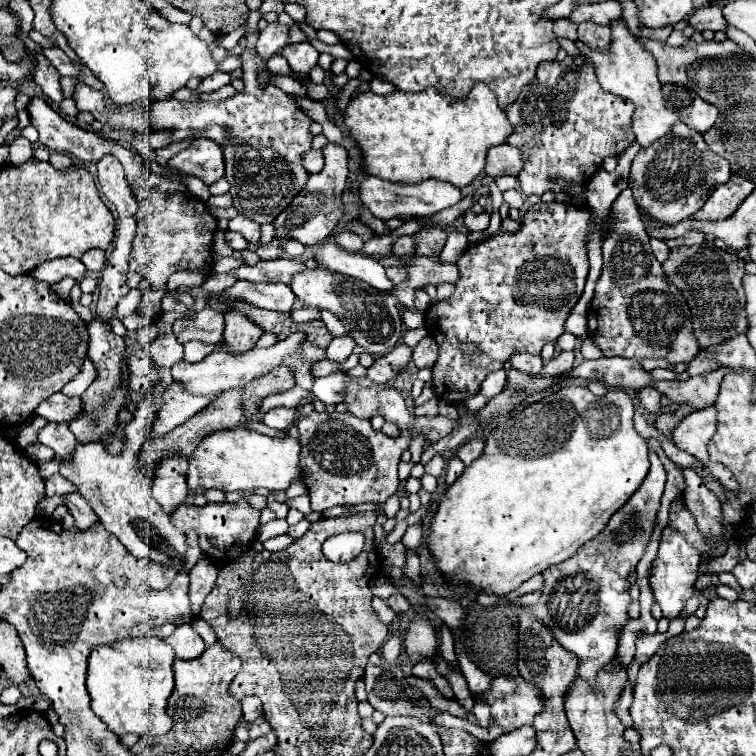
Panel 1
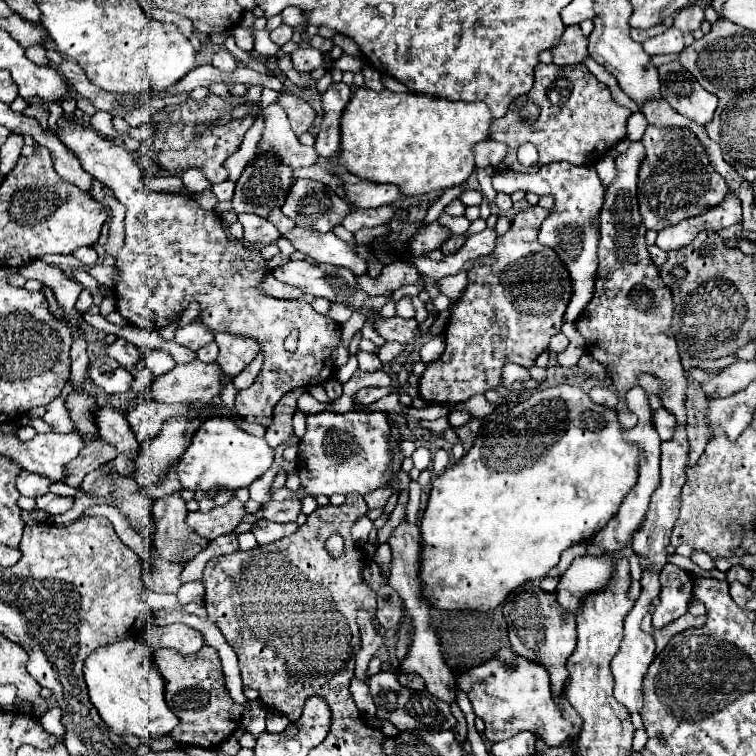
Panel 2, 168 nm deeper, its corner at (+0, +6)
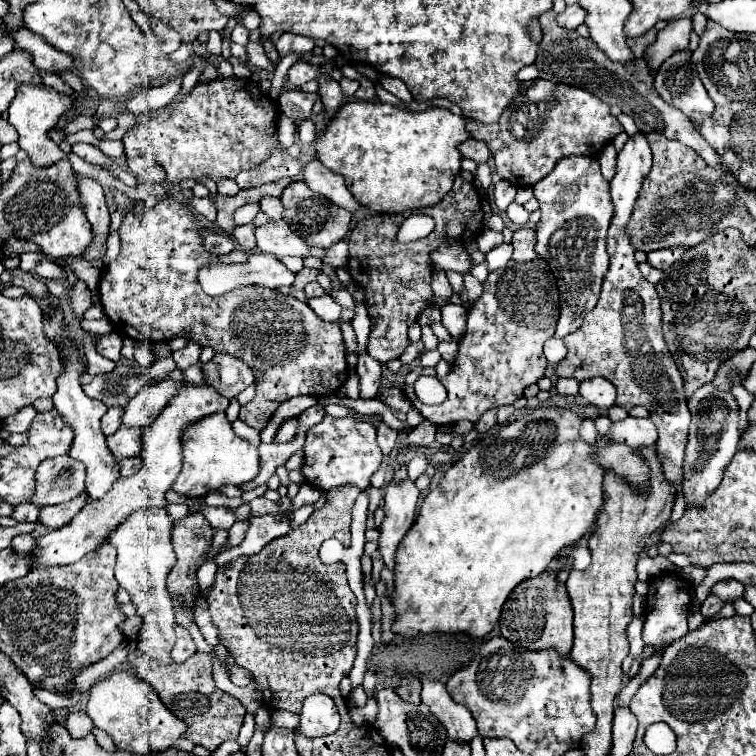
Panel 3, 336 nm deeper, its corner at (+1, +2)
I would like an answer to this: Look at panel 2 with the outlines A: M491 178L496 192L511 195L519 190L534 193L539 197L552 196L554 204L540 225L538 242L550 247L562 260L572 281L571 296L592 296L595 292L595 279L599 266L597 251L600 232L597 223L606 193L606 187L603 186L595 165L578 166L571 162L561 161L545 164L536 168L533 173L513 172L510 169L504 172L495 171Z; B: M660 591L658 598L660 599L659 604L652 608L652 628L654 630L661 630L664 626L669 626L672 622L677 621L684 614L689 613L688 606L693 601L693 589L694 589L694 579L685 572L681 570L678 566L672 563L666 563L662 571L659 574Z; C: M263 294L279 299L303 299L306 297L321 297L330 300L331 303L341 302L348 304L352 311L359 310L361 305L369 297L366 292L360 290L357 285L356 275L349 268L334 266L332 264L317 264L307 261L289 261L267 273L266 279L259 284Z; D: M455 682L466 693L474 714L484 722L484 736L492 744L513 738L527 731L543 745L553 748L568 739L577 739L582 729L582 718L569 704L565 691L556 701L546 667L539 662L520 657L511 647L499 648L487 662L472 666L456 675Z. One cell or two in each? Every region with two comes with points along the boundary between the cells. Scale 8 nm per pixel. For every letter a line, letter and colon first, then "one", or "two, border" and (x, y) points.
A: one
B: one
C: two, border (271, 272), (279, 281), (294, 285), (306, 296)
D: one

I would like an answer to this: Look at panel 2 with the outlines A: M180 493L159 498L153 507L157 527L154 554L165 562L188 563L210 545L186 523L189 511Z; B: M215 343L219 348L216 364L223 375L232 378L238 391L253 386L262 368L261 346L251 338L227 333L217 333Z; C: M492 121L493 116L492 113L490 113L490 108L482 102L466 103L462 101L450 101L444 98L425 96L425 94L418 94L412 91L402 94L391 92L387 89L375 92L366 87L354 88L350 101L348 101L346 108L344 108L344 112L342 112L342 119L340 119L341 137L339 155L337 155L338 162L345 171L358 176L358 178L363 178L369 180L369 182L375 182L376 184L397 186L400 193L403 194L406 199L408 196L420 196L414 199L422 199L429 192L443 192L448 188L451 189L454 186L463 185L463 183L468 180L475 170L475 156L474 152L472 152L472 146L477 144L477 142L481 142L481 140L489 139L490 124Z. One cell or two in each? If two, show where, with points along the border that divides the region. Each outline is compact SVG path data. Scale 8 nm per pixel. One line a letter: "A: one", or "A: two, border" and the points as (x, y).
A: one
B: two, border (259, 352), (246, 367), (232, 379)
C: one

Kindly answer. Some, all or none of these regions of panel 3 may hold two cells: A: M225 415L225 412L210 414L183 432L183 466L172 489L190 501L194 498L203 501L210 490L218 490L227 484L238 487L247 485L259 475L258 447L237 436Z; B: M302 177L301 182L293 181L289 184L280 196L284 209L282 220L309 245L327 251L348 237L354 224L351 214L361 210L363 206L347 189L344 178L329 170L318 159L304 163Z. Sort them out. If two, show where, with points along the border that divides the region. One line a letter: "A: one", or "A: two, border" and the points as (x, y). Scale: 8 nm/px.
A: one
B: two, border (301, 181), (314, 192), (324, 195), (351, 213)

